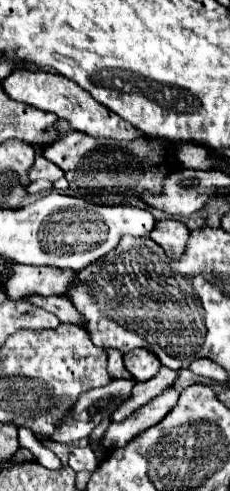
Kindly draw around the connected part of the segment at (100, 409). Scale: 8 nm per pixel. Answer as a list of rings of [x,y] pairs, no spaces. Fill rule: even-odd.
[[[113,379],[109,385],[93,391],[85,391],[79,395],[75,407],[59,419],[55,431],[51,435],[35,433],[37,441],[59,441],[73,443],[77,439],[89,437],[93,429],[105,419],[111,417],[115,407],[129,399],[131,395],[131,379]]]

